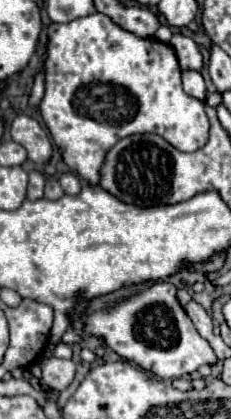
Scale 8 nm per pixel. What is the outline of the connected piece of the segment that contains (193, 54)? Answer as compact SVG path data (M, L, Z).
M174 35L172 41L170 41L170 45L176 51L176 57L178 57L182 69L196 69L196 71L202 69L200 49L198 49L198 45L190 37Z

